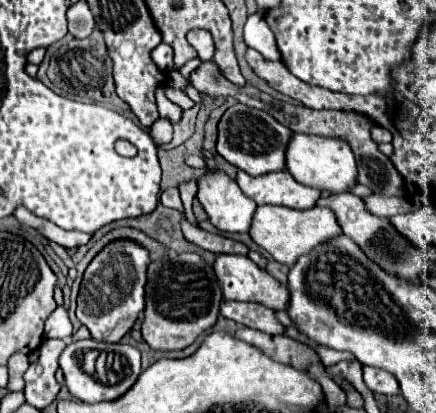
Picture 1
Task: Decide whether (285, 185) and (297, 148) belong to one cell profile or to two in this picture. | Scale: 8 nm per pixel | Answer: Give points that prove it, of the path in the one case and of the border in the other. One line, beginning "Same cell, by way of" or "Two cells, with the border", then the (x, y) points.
Two cells, with the border (285, 170), (289, 171), (290, 175), (298, 183), (321, 190)

